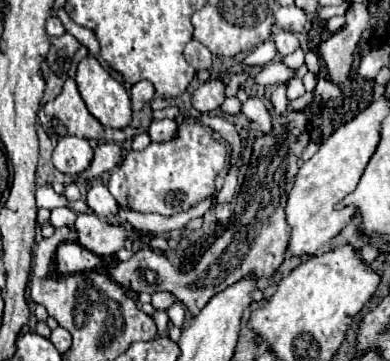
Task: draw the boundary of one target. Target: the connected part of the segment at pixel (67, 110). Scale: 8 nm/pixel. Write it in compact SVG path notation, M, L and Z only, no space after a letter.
M67 78L61 94L43 108L49 110L49 116L59 118L65 124L65 128L69 130L69 134L73 134L73 136L97 138L97 140L105 138L105 128L87 110L73 78Z

